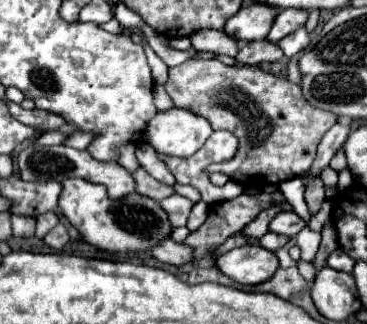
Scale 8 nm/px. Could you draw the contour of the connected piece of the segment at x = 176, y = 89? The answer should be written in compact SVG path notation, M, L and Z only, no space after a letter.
M193 59L189 63L177 65L169 69L169 79L165 83L165 91L173 99L175 107L189 109L197 113L199 117L205 117L211 127L231 131L239 139L239 147L233 159L223 163L209 165L209 173L219 171L229 175L231 181L239 185L279 185L281 181L299 177L309 169L313 163L313 153L317 151L317 145L325 131L337 123L337 117L333 113L325 113L305 101L301 97L301 87L295 83L289 83L285 77L277 77L273 73L263 71L261 67L249 67L249 65L223 65L213 59Z

